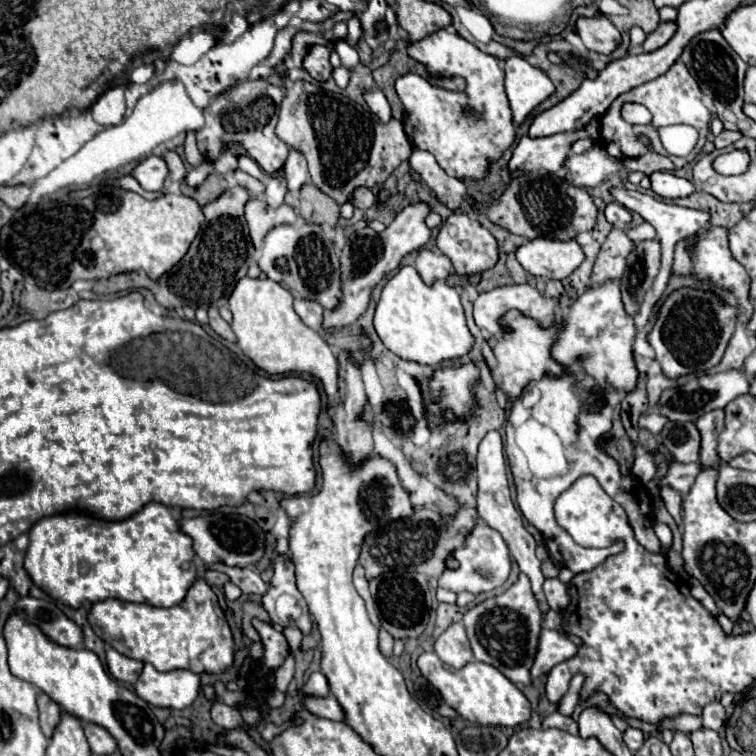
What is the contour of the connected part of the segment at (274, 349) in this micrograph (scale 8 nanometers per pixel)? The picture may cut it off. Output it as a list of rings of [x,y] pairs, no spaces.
[[[243,278],[235,286],[229,306],[233,312],[231,328],[237,336],[237,346],[241,352],[260,370],[270,376],[286,374],[309,374],[321,380],[323,390],[327,394],[327,408],[337,404],[337,370],[339,364],[335,360],[329,344],[311,328],[307,328],[301,318],[293,310],[293,296],[281,284],[273,280],[251,280]]]

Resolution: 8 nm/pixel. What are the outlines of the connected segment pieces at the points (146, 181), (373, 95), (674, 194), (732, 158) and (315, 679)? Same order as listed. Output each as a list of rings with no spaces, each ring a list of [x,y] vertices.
[[[149,156],[137,168],[133,170],[133,178],[147,190],[147,192],[159,192],[163,188],[163,182],[169,174],[169,168],[161,156]]]
[[[379,88],[365,90],[365,92],[363,92],[363,98],[365,98],[367,106],[371,108],[371,112],[379,116],[381,122],[389,122],[389,120],[391,120],[391,106],[389,106],[385,94],[383,94]]]
[[[653,172],[651,176],[651,190],[661,198],[684,198],[695,191],[694,185],[673,172]]]
[[[731,150],[717,157],[713,163],[714,169],[723,176],[738,175],[747,172],[749,168],[749,152],[745,150]]]
[[[313,672],[309,680],[303,684],[301,694],[329,694],[329,684],[327,678],[321,672]]]

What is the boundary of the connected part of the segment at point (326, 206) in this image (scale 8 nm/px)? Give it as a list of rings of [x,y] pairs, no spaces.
[[[307,184],[301,188],[299,198],[299,216],[309,224],[329,224],[335,226],[339,220],[339,206],[325,196],[315,186]]]

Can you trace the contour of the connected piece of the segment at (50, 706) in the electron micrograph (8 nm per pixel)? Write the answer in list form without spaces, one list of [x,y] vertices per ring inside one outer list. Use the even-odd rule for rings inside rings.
[[[39,694],[37,696],[37,706],[39,706],[39,722],[41,722],[41,730],[47,738],[53,736],[55,726],[61,720],[61,708],[47,696],[47,694]]]

